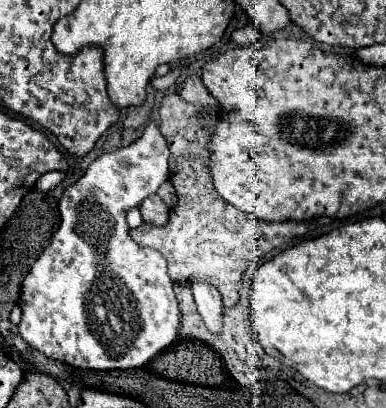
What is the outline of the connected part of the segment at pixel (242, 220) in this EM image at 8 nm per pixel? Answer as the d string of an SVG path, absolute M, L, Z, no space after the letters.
M189 76L181 88L181 92L165 96L159 108L159 116L161 116L161 134L169 144L171 156L169 156L169 182L173 184L179 202L175 208L171 208L169 214L169 222L163 228L155 228L149 224L141 224L139 228L131 230L131 238L141 244L141 246L151 246L155 250L159 250L165 260L167 260L167 272L169 278L173 282L189 282L193 278L199 276L199 280L211 282L223 296L223 306L231 308L239 302L239 288L241 288L241 278L245 274L245 270L249 268L249 262L253 260L261 260L261 258L271 258L275 252L281 252L301 240L307 240L311 236L317 236L317 226L315 224L307 224L307 222L261 222L259 218L247 214L247 212L239 212L237 208L233 208L231 204L223 202L223 198L215 192L211 178L207 174L207 150L205 144L209 142L209 130L203 130L205 126L199 124L197 120L197 106L205 106L205 104L215 104L211 100L211 94L207 94L203 82L199 76Z

